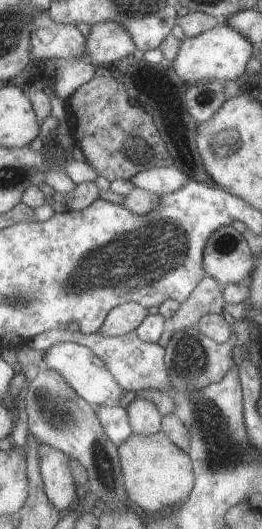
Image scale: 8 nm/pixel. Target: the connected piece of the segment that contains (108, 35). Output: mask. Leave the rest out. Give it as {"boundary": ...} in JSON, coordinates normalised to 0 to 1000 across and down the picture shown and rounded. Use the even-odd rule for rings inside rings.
{"boundary":[[[450,40],[355,45],[324,68],[336,108],[309,112],[370,125],[431,127],[439,115],[489,108],[519,93],[519,81]]]}

